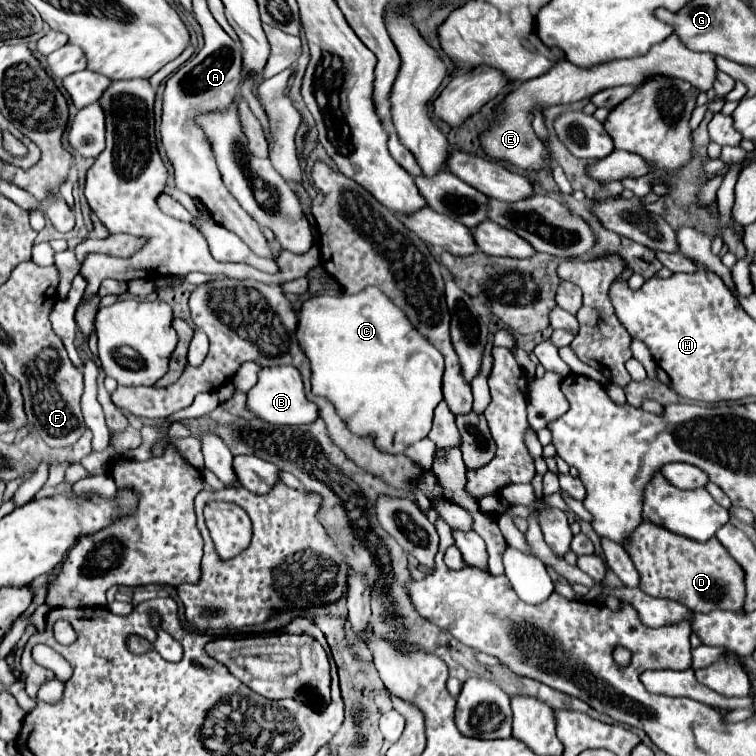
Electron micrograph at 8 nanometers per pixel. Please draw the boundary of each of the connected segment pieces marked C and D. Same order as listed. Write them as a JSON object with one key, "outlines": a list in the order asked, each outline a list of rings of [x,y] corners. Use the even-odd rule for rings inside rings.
{"outlines":[[[[367,286],[365,290],[361,290],[353,296],[349,296],[349,294],[315,294],[301,304],[297,316],[299,316],[297,340],[311,364],[311,392],[315,396],[325,396],[335,406],[337,414],[343,418],[343,422],[355,436],[371,436],[375,442],[375,448],[379,448],[381,452],[387,452],[387,454],[403,454],[413,442],[427,436],[427,432],[431,428],[431,420],[433,420],[433,410],[443,400],[443,394],[441,394],[443,356],[427,342],[427,338],[419,336],[419,332],[415,332],[415,328],[411,328],[411,322],[403,316],[403,312],[399,312],[399,308],[395,308],[395,304],[391,304],[391,300],[379,288]]],[[[641,522],[625,548],[635,568],[639,568],[639,588],[649,596],[671,596],[673,600],[689,604],[695,612],[711,612],[717,602],[735,602],[735,610],[743,608],[743,570],[717,538],[699,544],[695,540],[675,536],[651,522]]]]}

